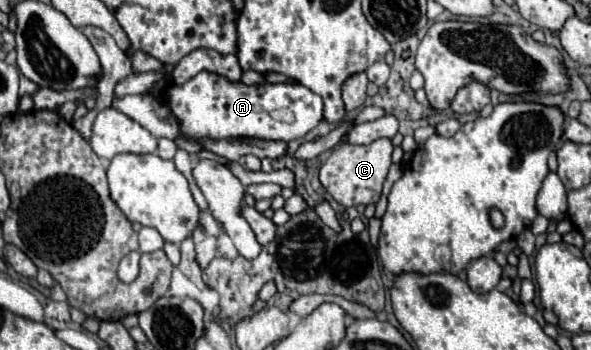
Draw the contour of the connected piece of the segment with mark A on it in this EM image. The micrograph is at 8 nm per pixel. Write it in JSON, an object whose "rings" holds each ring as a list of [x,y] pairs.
{"rings":[[[199,72],[183,86],[169,84],[163,94],[169,98],[171,112],[177,116],[181,130],[189,138],[261,138],[261,140],[295,140],[311,132],[323,120],[323,100],[303,84],[261,84],[245,86],[229,82],[211,72]]]}

